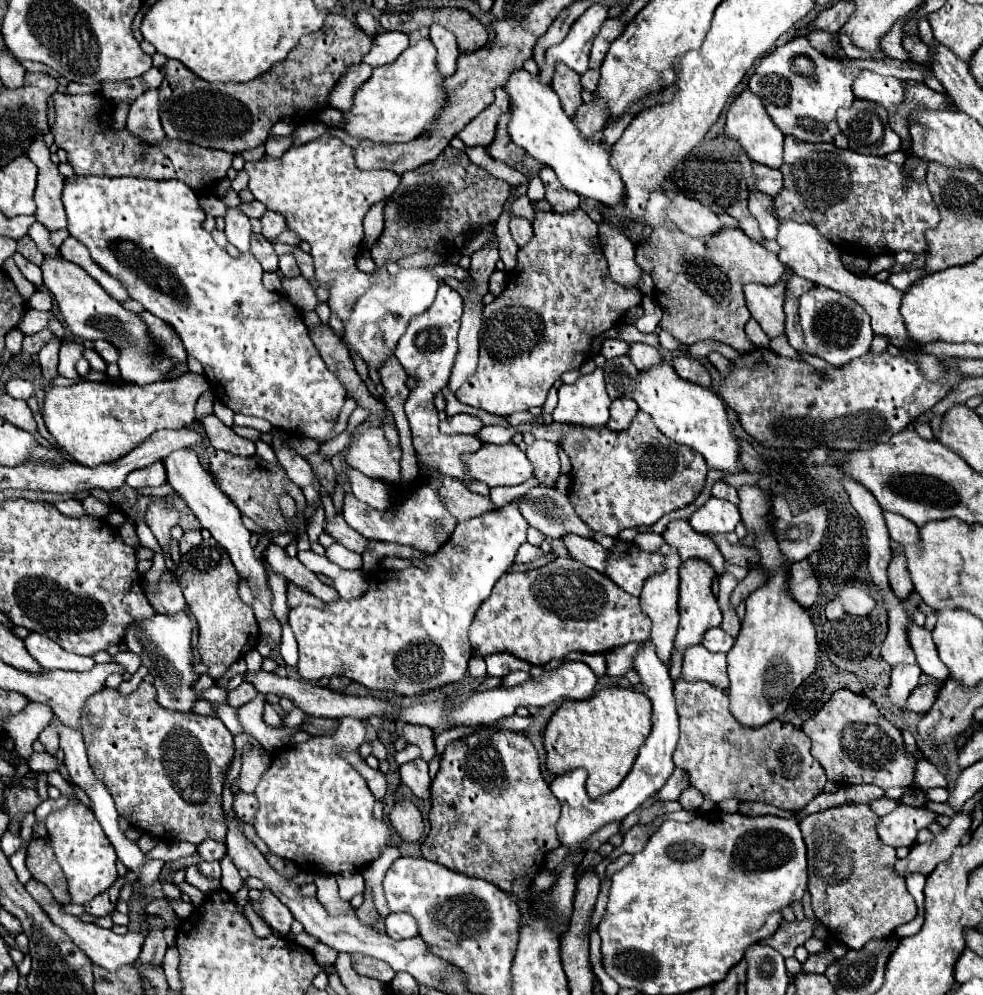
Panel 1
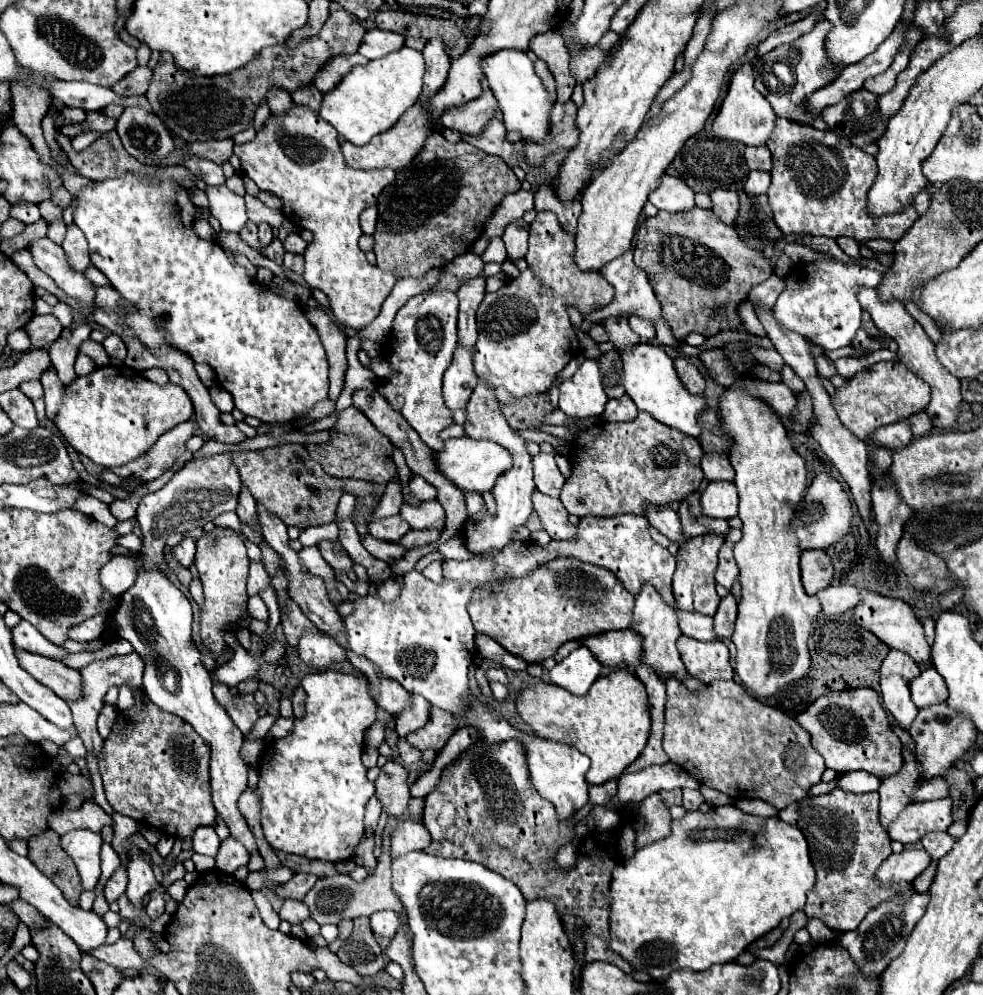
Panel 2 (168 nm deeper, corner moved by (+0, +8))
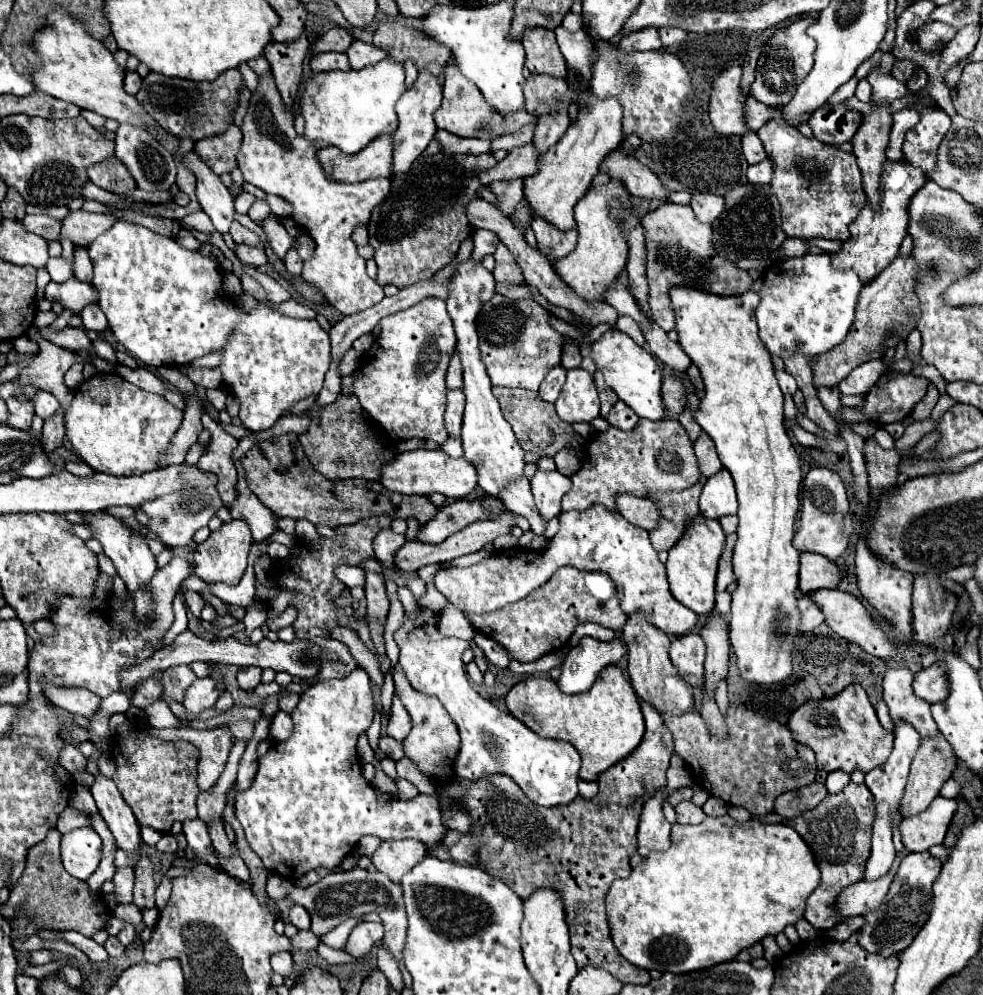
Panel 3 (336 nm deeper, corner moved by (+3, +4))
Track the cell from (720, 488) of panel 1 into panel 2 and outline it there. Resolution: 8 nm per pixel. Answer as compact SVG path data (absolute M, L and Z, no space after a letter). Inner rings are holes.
M704 454L702 470L704 470L704 476L710 482L714 482L714 480L734 482L734 468L732 468L728 456L722 456L722 454Z

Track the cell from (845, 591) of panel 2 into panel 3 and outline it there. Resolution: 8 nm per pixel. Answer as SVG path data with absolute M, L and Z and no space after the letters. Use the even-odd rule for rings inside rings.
M801 596L797 600L797 608L801 610L801 624L799 624L799 634L807 634L813 628L817 628L819 624L823 624L823 616L821 610L817 608L817 604L813 604L807 596Z

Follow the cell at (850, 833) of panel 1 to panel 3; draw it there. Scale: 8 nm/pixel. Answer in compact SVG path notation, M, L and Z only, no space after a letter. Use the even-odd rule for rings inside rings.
M849 782L839 794L827 794L827 798L811 812L805 812L805 816L799 816L797 820L785 820L785 824L795 828L801 834L801 838L809 844L821 870L821 884L809 896L805 910L805 918L817 930L829 930L837 924L837 916L833 916L833 908L829 908L829 904L833 904L833 896L837 896L841 888L847 888L849 884L861 880L861 872L865 870L865 862L871 852L873 822L875 822L873 794L865 784L853 782Z

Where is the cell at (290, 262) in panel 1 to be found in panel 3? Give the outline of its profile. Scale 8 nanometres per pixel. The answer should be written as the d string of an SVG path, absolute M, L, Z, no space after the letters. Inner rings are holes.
M291 246L289 248L289 252L287 252L287 256L283 258L283 262L285 262L285 266L287 266L287 270L291 272L291 274L301 274L301 268L303 268L303 260L299 258L299 254L297 254L297 248L295 246Z

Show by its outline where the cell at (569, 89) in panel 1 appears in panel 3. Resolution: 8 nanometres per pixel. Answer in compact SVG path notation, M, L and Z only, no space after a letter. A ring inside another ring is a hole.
M529 28L521 38L525 46L525 66L531 74L567 78L567 64L555 42L555 34L545 28Z

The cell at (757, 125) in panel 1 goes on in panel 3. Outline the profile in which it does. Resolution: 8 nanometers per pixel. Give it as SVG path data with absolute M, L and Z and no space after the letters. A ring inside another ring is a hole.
M729 66L711 80L709 116L713 128L723 136L743 136L749 128L743 122L745 96L741 96L741 68Z

